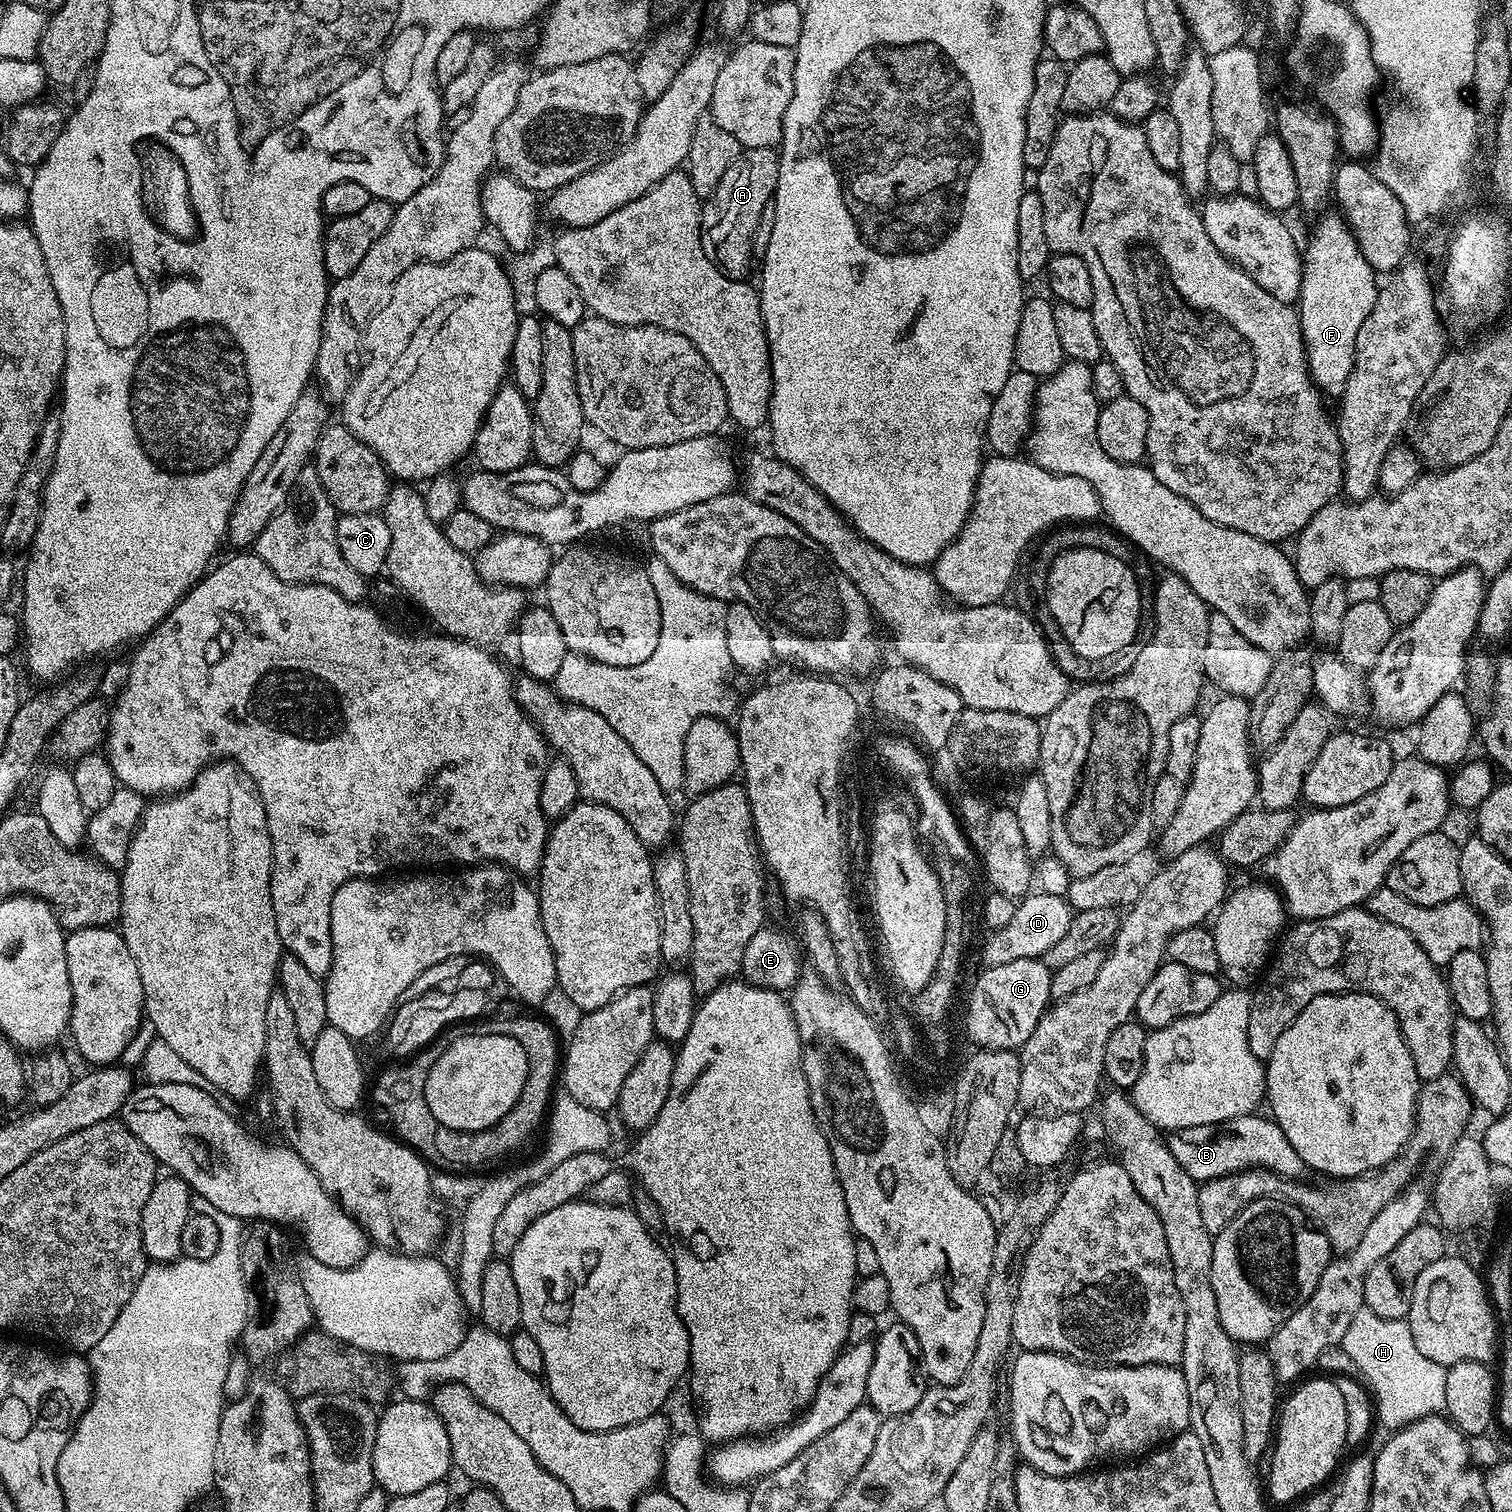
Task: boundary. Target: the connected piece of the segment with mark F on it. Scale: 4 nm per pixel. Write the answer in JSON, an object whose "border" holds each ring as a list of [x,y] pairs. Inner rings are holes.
{"border":[[[1323,216],[1319,217],[1308,245],[1305,243],[1302,248],[1304,273],[1300,279],[1298,311],[1312,381],[1325,397],[1340,398],[1354,370],[1358,330],[1362,330],[1362,322],[1370,318],[1370,310],[1376,305],[1378,276],[1370,262],[1362,258],[1362,250],[1358,250],[1358,242],[1344,217]]]}

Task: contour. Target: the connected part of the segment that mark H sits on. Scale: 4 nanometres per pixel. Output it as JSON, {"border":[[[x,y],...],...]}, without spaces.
{"border":[[[1363,1307],[1347,1327],[1342,1346],[1358,1370],[1362,1370],[1364,1384],[1370,1389],[1374,1401],[1375,1415],[1388,1430],[1404,1428],[1416,1420],[1445,1411],[1448,1368],[1438,1362],[1430,1362],[1430,1358],[1414,1346],[1414,1334],[1410,1334],[1407,1319],[1378,1318],[1378,1314]]]}

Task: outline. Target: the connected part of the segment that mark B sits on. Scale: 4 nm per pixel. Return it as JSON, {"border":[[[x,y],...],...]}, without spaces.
{"border":[[[1253,1114],[1239,1116],[1221,1124],[1192,1126],[1173,1131],[1167,1137],[1168,1149],[1174,1158],[1178,1158],[1178,1166],[1190,1174],[1197,1182],[1217,1180],[1223,1176],[1233,1176],[1236,1172],[1246,1172],[1254,1168],[1262,1168],[1275,1172],[1285,1178],[1300,1178],[1306,1169],[1302,1158],[1298,1158],[1298,1150],[1290,1146],[1286,1134],[1276,1125],[1275,1120],[1267,1115]]]}

